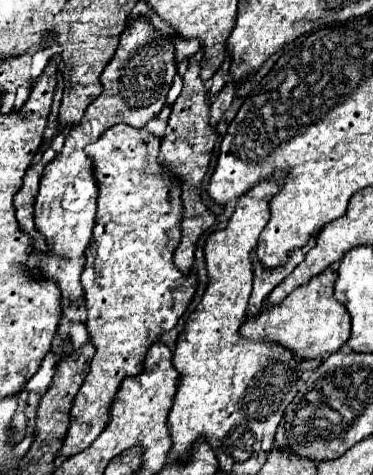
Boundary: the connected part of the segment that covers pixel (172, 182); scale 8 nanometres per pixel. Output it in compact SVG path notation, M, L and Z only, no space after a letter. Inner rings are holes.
M125 123L109 127L97 143L85 147L87 157L95 163L99 199L81 285L89 311L87 329L97 353L73 401L71 425L59 451L61 457L87 449L101 435L121 381L143 371L147 349L177 325L197 291L195 273L181 273L173 263L173 253L181 239L183 189L177 175L159 165L159 147L161 137ZM175 289L179 291L181 309L175 309Z

